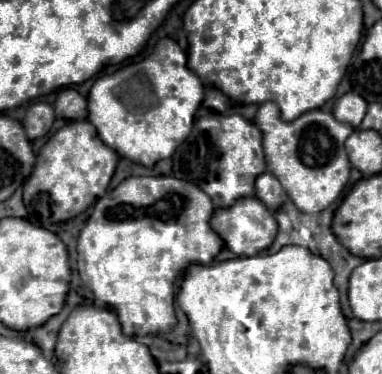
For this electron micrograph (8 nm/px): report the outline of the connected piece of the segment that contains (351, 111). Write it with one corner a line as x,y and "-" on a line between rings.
344,93
336,101
332,113
338,121
348,123
352,127
358,127
364,119
364,113
366,113
366,101
360,99
360,95
356,95
356,93

